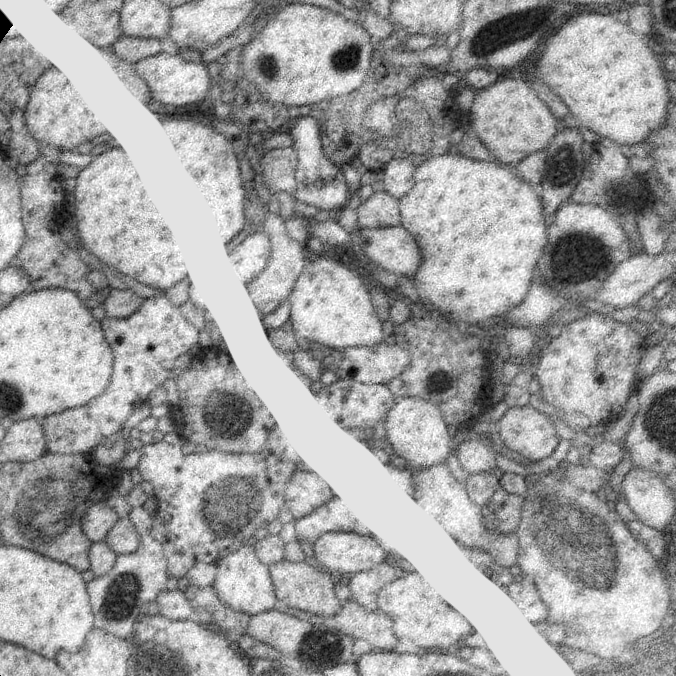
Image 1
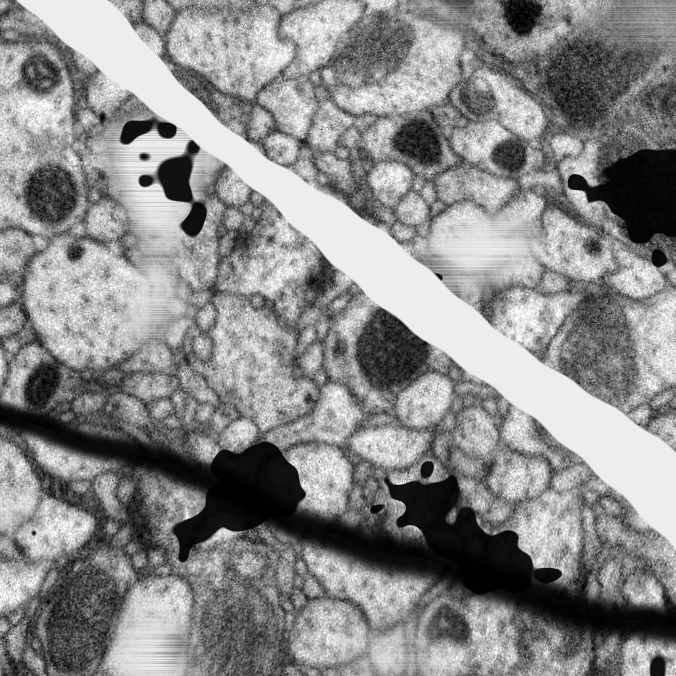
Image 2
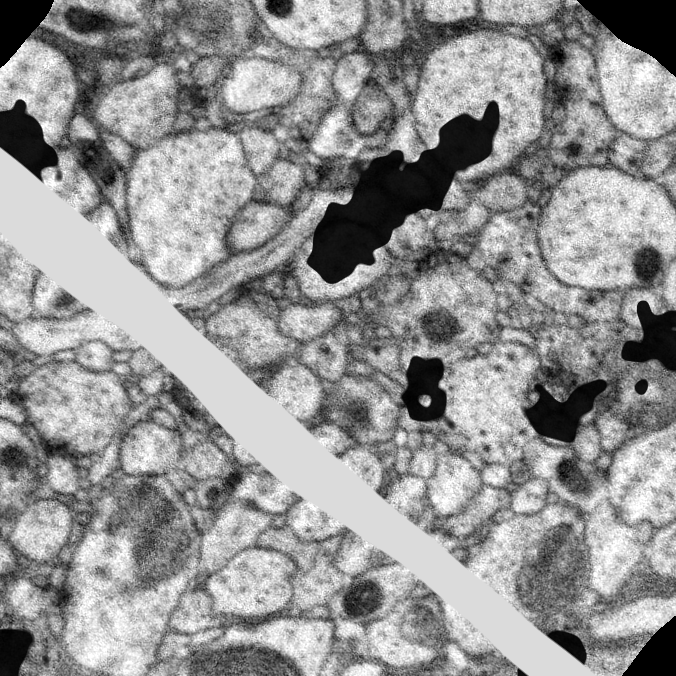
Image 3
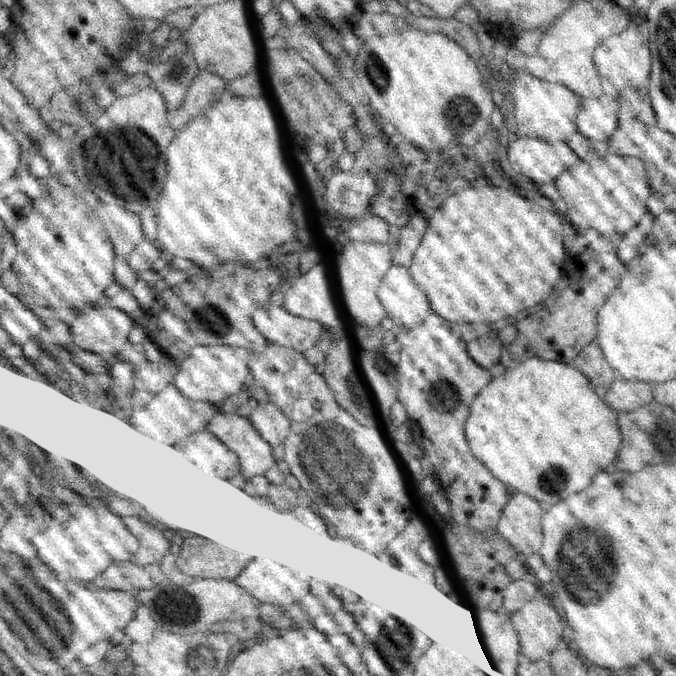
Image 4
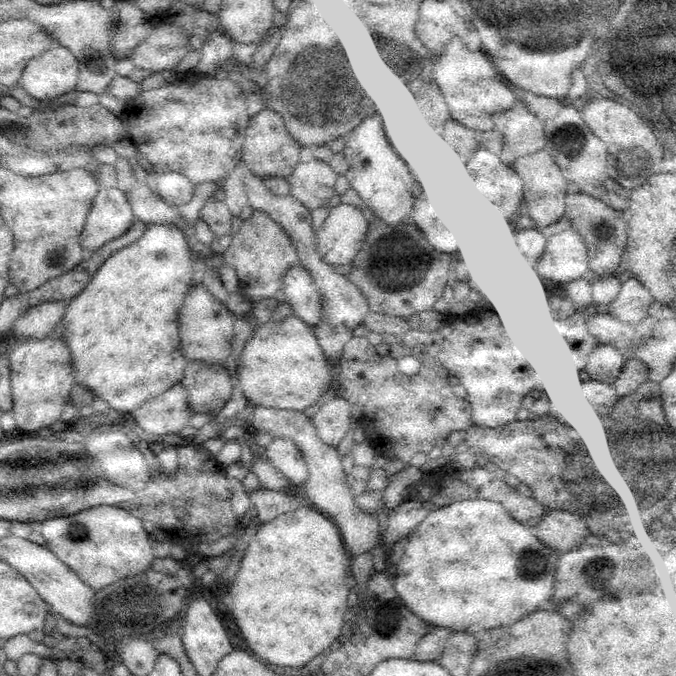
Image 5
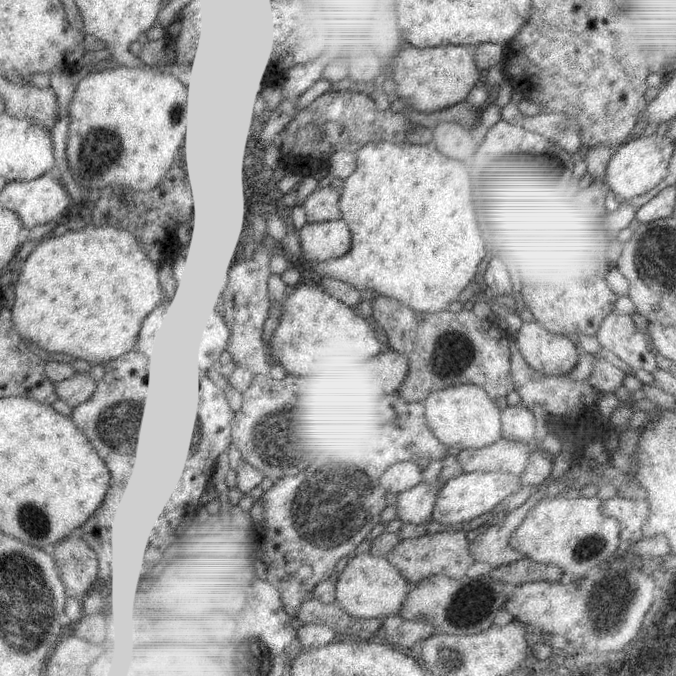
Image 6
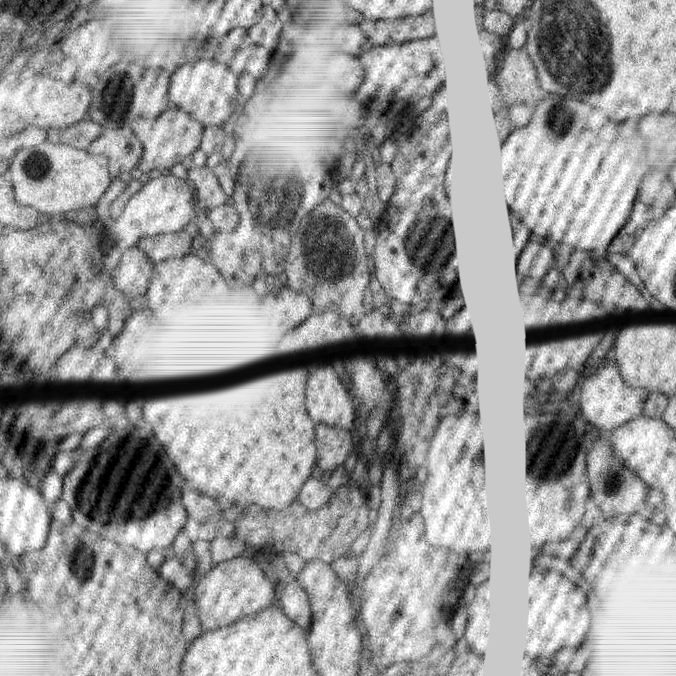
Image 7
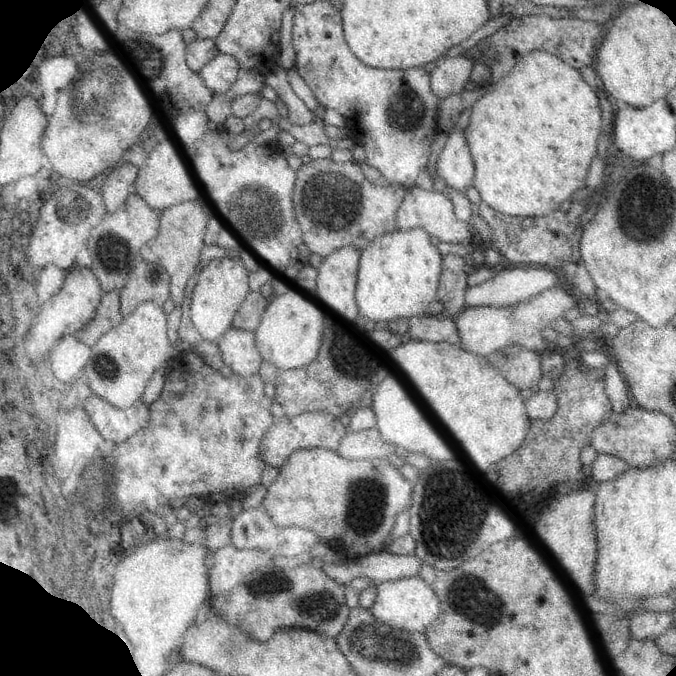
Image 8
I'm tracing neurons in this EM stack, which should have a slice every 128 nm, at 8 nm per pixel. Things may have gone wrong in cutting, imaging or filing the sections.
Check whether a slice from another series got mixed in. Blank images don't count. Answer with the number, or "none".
none

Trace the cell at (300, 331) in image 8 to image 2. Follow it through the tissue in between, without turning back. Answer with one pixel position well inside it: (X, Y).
(424, 402)

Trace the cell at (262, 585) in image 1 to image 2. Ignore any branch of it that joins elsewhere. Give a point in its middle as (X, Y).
(387, 182)

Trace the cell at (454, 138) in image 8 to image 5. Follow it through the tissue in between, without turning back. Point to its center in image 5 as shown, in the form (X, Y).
(283, 456)

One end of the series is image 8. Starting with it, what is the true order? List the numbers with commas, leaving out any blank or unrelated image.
8, 7, 6, 4, 1, 3, 5, 2

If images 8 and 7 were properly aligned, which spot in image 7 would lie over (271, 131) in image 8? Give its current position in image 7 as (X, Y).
(336, 150)

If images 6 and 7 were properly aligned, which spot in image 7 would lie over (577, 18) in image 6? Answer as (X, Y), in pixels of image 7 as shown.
(124, 671)

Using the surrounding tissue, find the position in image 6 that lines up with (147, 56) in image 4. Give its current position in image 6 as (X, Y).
(508, 88)

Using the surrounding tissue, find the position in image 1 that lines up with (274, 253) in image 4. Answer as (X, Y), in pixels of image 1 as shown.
(405, 299)

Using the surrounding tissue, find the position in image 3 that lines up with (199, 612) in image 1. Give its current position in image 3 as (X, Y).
(504, 514)

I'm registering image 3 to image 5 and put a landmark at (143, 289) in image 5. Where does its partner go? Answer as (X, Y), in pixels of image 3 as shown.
(169, 220)

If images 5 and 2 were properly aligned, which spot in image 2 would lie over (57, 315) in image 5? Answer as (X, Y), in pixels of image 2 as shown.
(397, 620)

